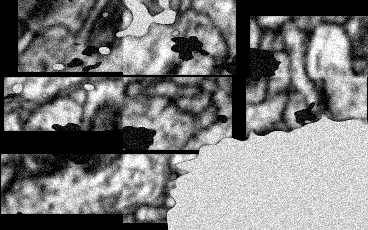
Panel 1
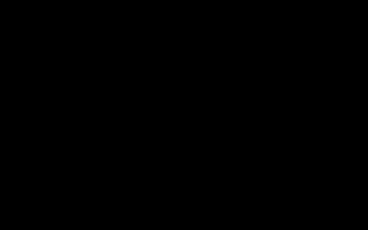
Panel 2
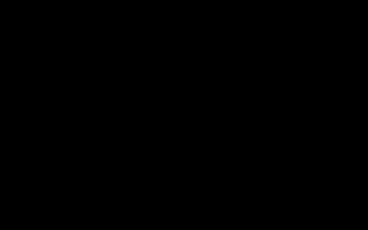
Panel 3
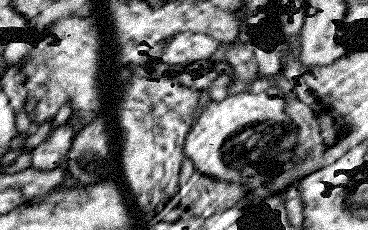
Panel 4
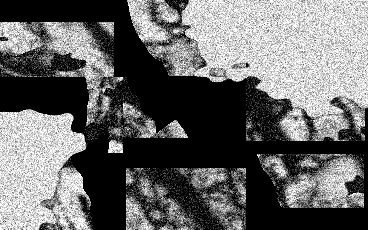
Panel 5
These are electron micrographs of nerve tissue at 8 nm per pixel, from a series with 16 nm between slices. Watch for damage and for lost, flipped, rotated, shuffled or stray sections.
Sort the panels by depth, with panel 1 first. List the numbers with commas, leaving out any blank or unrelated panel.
1, 5, 4

